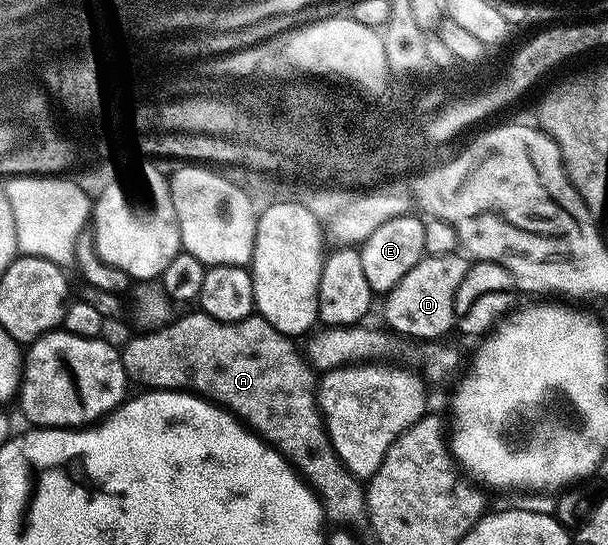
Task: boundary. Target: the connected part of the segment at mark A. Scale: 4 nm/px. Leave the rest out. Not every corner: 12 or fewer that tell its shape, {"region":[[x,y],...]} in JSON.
{"region":[[195,310],[121,347],[131,383],[193,392],[278,447],[334,524],[366,491],[316,374],[257,314]]}

